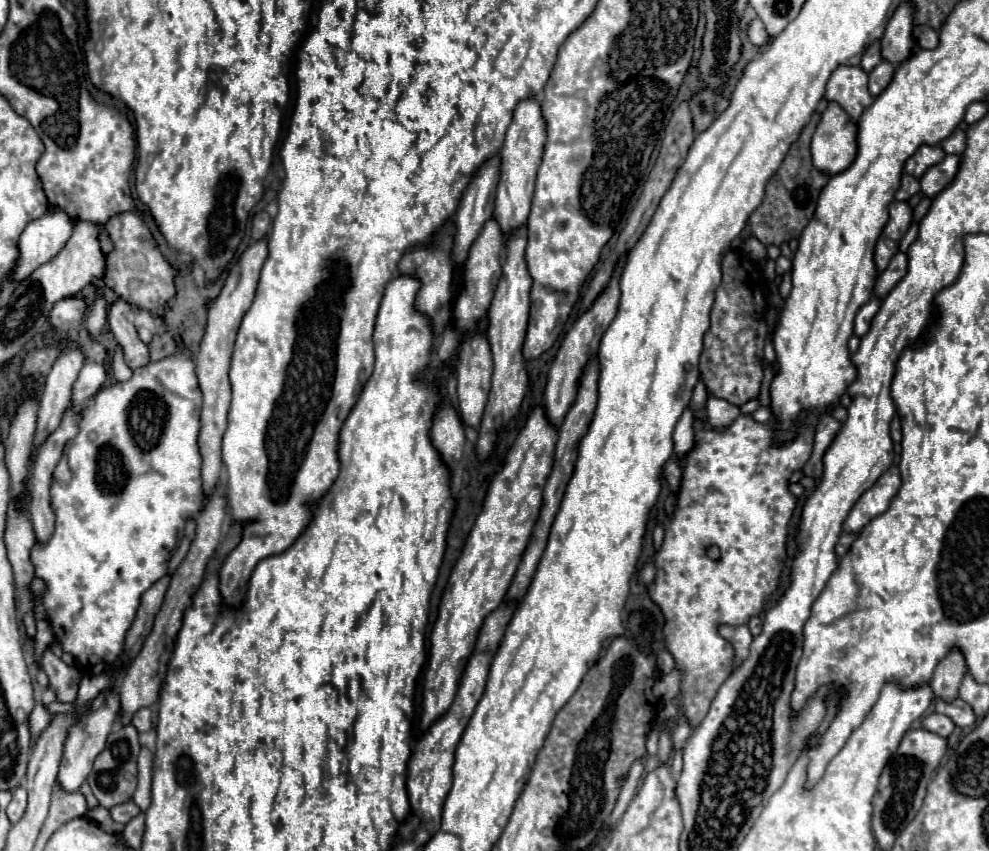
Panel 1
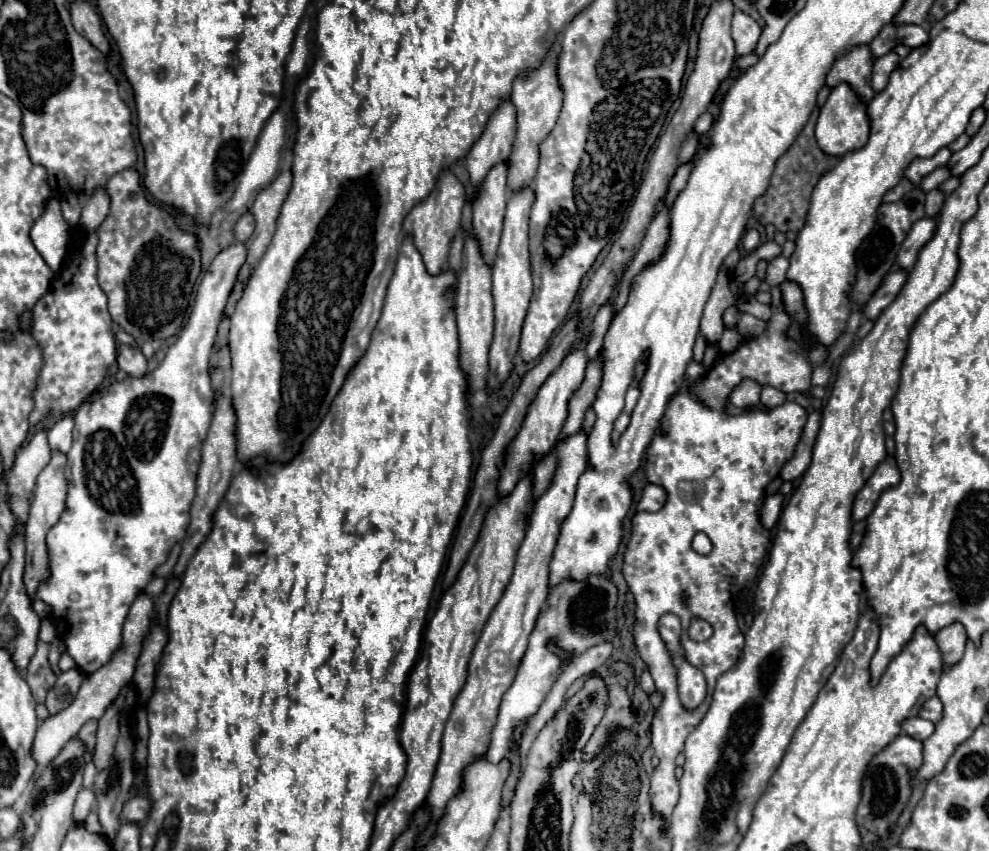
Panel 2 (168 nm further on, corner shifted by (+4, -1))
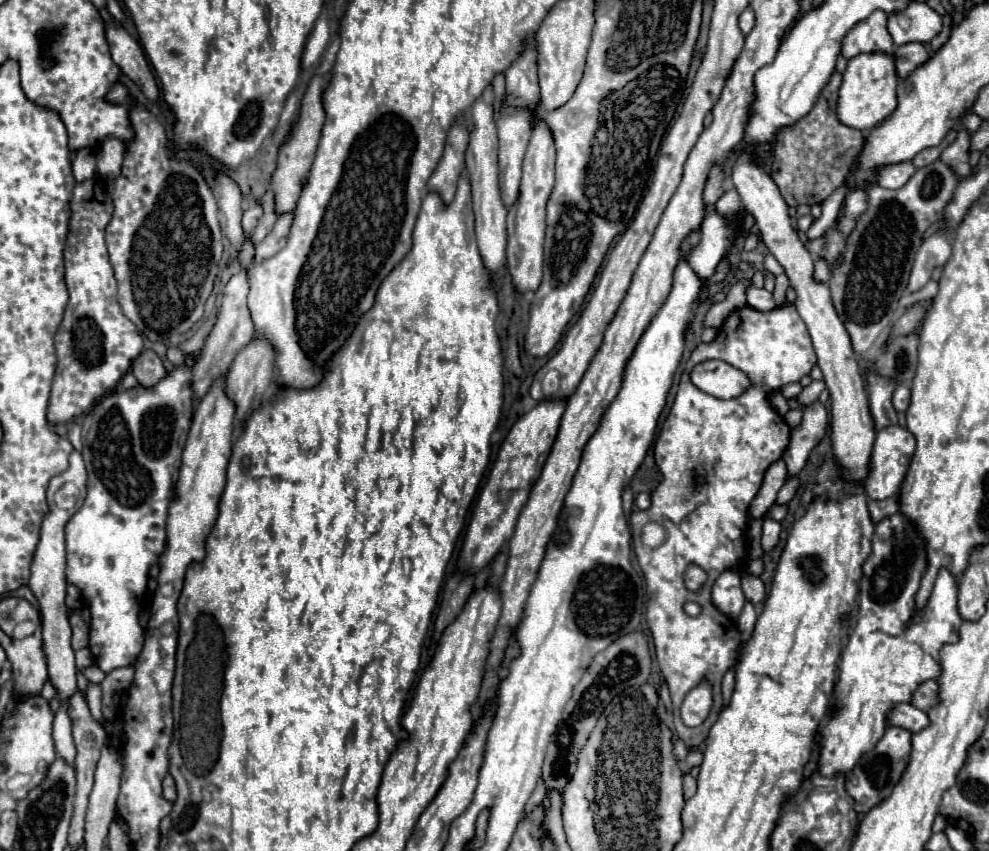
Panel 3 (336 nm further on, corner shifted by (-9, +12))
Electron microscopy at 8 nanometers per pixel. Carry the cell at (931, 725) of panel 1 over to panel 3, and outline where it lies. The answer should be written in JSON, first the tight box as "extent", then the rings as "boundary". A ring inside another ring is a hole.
{"extent":[889,703,929,733],"boundary":[[[901,703],[897,705],[891,713],[889,713],[889,725],[895,727],[903,727],[911,733],[919,733],[921,729],[925,729],[929,725],[929,717],[925,711],[913,707],[911,703]]]}

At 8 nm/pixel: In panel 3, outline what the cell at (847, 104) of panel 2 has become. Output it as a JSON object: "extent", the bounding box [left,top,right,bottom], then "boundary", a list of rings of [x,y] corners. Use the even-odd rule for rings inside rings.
{"extent":[837,53,897,131],"boundary":[[[861,53],[861,55],[849,59],[847,69],[843,73],[839,99],[837,99],[839,121],[843,125],[849,125],[849,127],[861,129],[861,131],[879,125],[897,107],[895,89],[897,89],[897,73],[895,73],[895,61],[891,55]]]}

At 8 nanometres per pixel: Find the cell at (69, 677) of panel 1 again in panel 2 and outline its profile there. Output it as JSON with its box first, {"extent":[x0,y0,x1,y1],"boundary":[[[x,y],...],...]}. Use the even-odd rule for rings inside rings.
{"extent":[46,668,84,714],"boundary":[[[72,668],[58,676],[54,688],[50,690],[50,694],[46,698],[46,706],[48,706],[50,714],[58,714],[60,710],[68,708],[74,702],[78,688],[82,684],[82,678],[84,678],[84,674],[78,668]]]}

